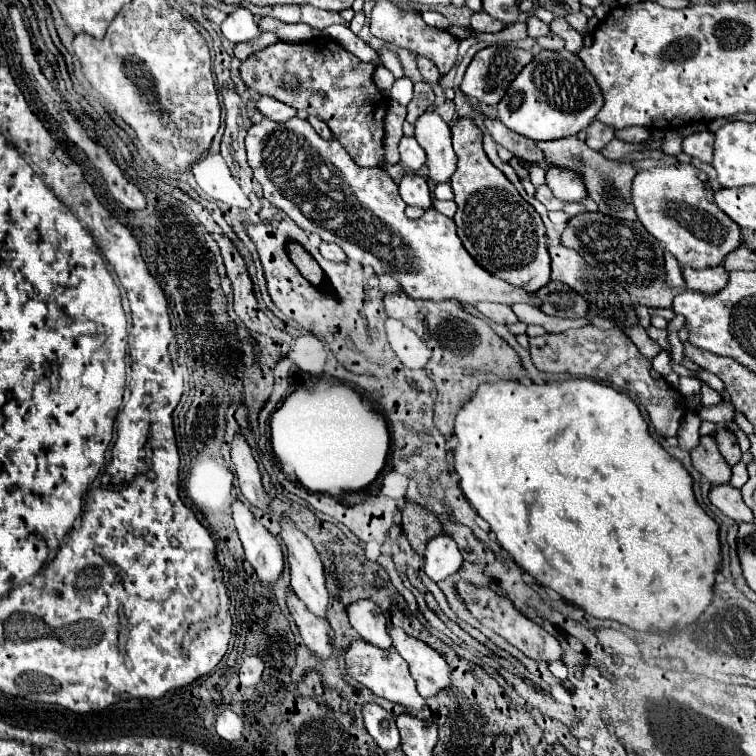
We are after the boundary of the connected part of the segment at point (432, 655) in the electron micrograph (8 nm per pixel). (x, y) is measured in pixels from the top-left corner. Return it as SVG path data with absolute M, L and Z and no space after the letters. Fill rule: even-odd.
M389 630L395 650L407 660L409 670L417 682L417 690L423 698L433 698L441 690L449 690L453 686L449 664L441 654L437 654L425 642L407 636L403 630Z

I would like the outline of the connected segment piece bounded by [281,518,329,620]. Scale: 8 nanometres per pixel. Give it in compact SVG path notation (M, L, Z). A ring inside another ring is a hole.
M287 518L281 520L283 540L289 550L289 570L291 570L291 588L297 598L317 616L327 618L329 592L325 588L325 572L321 558L309 538L301 534Z

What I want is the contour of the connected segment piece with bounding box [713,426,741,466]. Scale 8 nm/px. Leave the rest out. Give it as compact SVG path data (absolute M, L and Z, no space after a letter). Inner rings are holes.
M717 426L717 430L715 430L713 434L717 436L717 446L719 446L719 452L723 454L723 458L725 458L731 466L737 464L741 452L739 452L735 434L731 434L727 428L719 428L719 426Z

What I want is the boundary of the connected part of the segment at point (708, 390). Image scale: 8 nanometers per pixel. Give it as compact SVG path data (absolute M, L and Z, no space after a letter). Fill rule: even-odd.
M703 382L703 388L701 388L701 402L703 406L711 408L711 406L719 406L721 404L721 394L717 390L713 390L707 382Z

